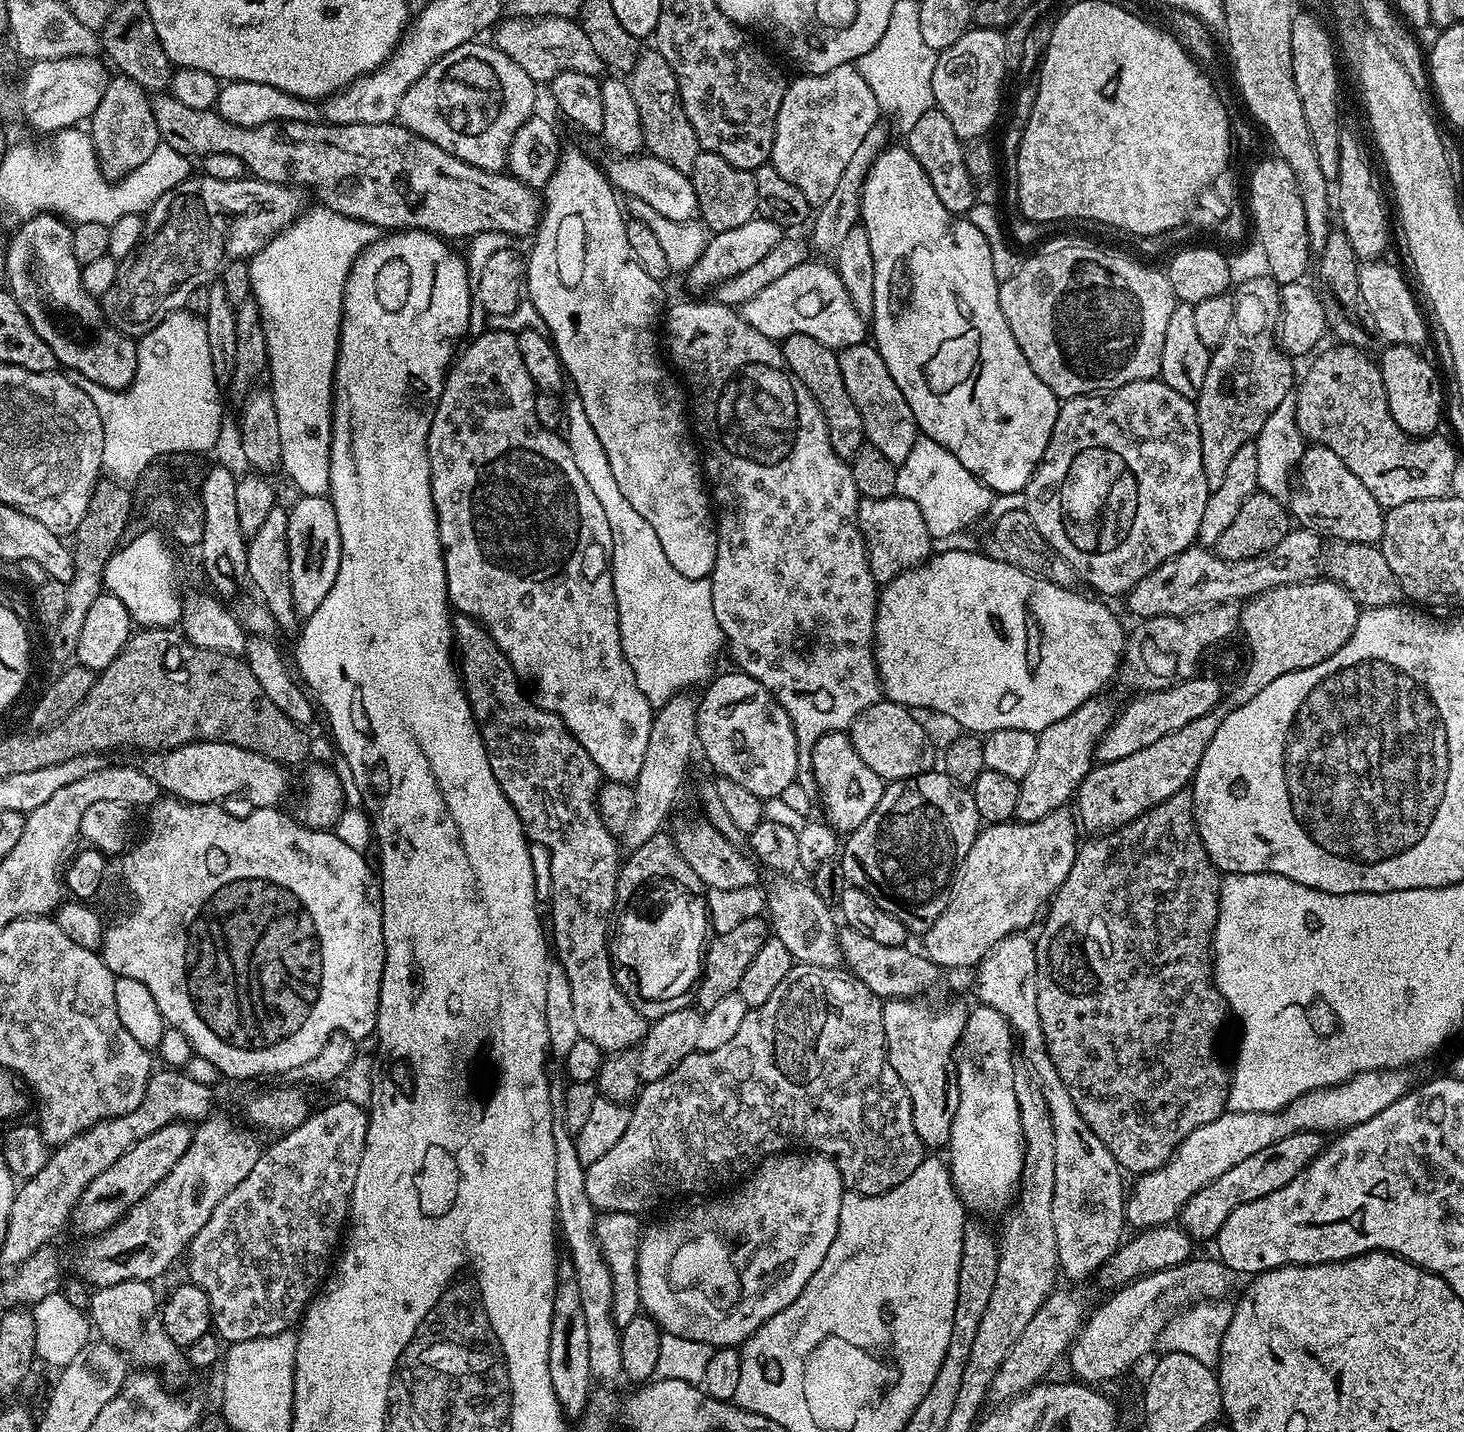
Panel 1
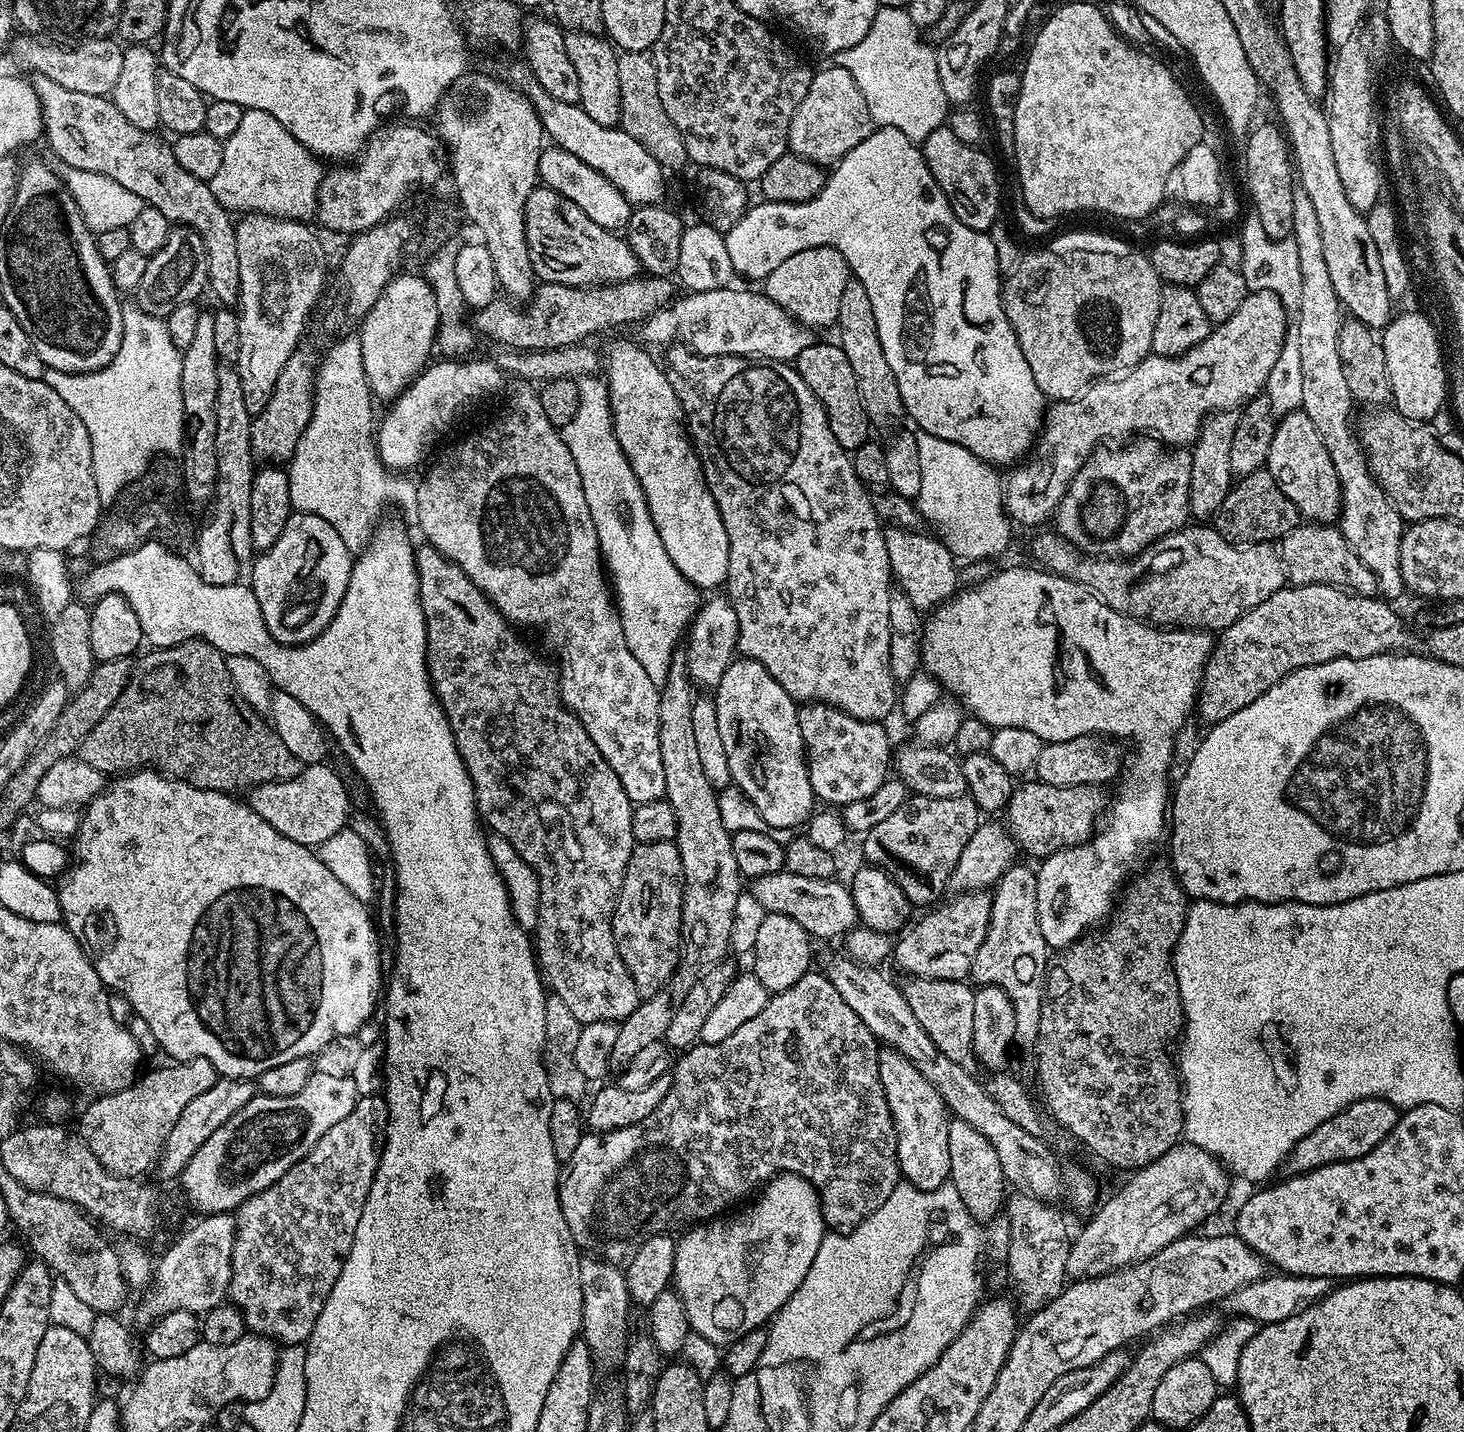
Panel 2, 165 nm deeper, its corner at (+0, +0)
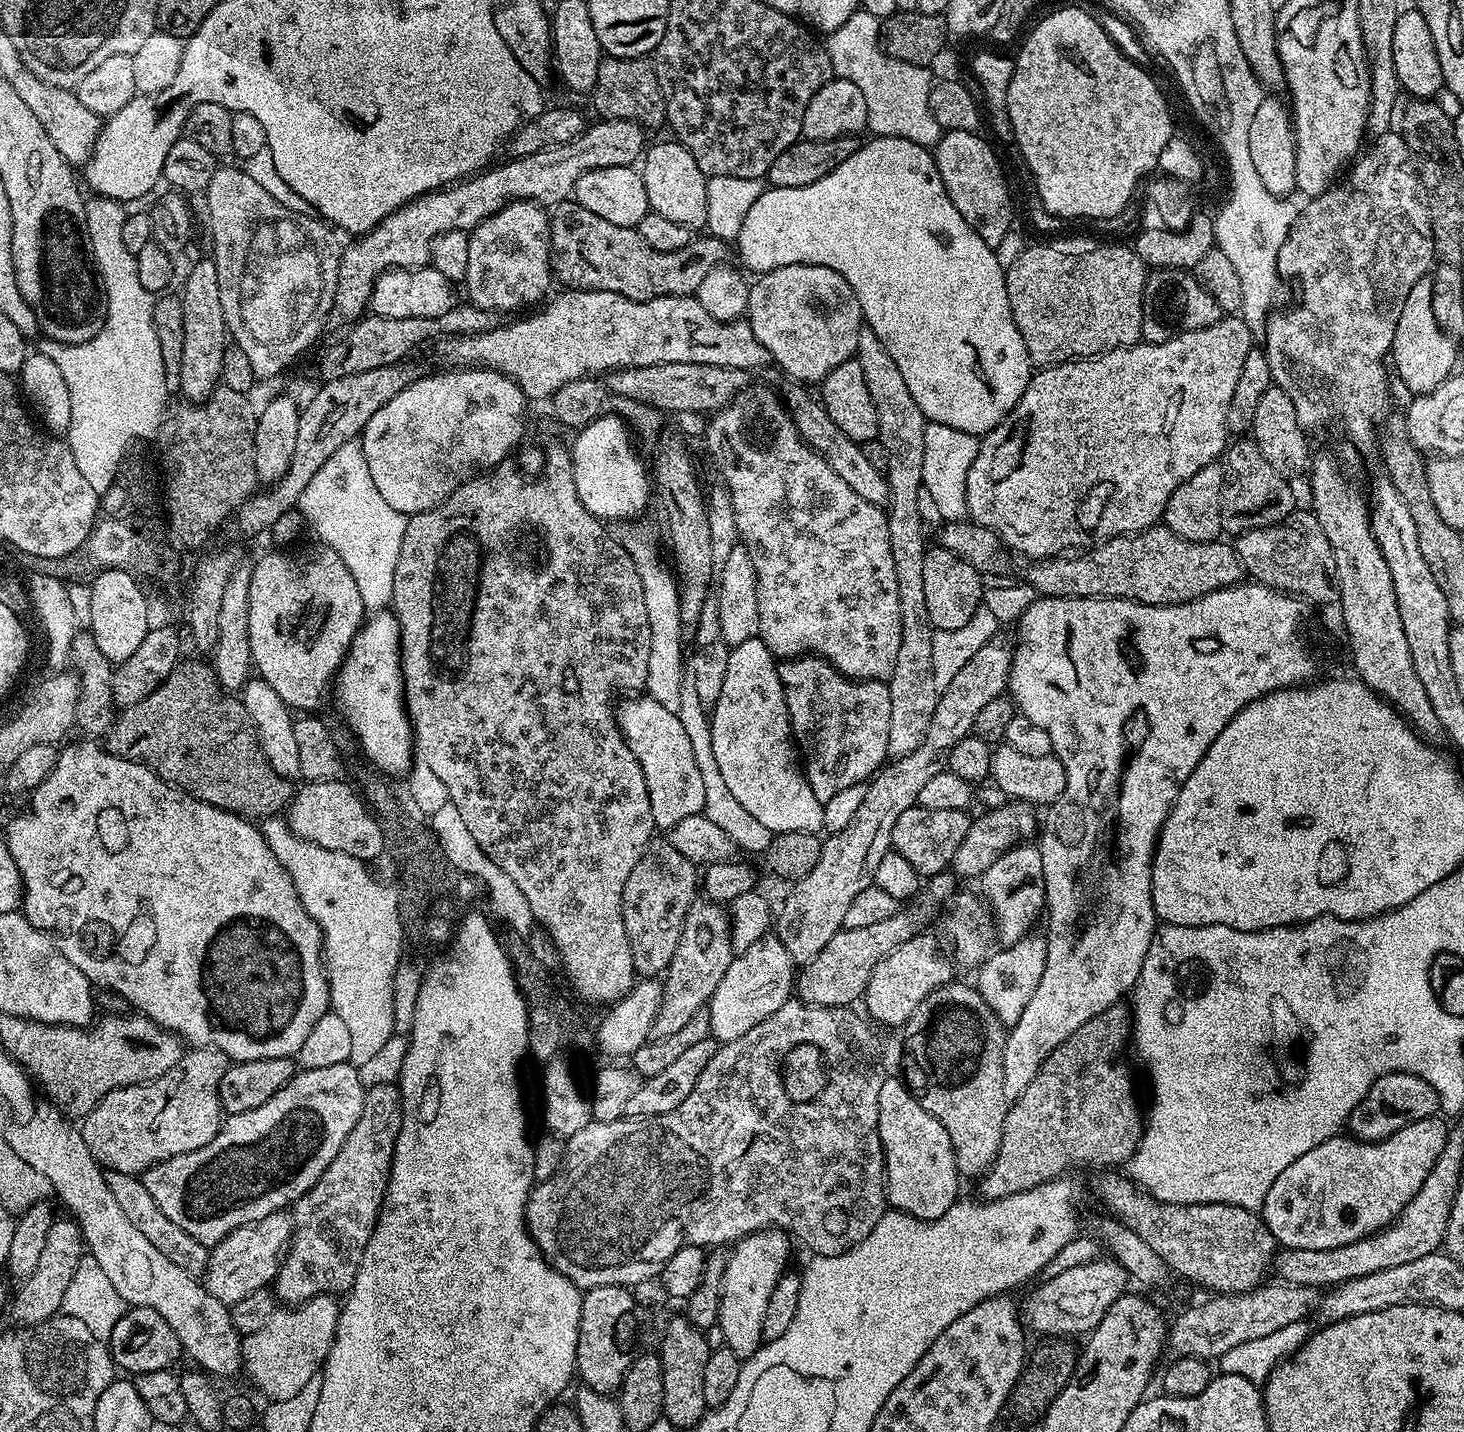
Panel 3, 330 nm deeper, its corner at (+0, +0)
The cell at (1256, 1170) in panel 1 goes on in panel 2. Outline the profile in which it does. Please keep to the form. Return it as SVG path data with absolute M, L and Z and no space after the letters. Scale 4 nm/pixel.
M1366 1098L1346 1106L1334 1118L1326 1118L1322 1126L1314 1126L1306 1138L1299 1140L1290 1150L1286 1161L1288 1176L1300 1176L1310 1170L1318 1170L1322 1166L1330 1166L1338 1162L1350 1162L1354 1158L1362 1158L1378 1146L1394 1130L1401 1113L1382 1098Z

